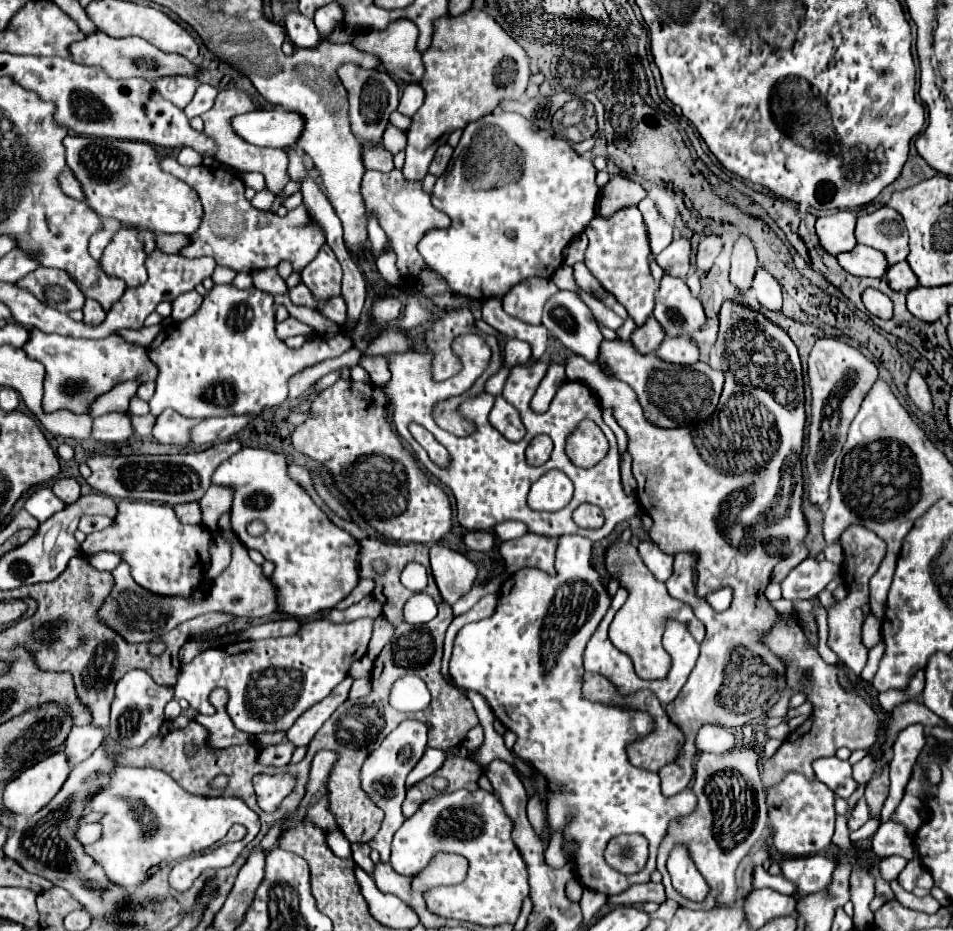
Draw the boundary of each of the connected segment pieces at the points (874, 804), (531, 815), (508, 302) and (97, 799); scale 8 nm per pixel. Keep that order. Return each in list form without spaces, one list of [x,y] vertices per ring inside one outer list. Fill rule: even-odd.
[[[883,766],[881,774],[875,780],[871,780],[865,790],[865,800],[871,808],[871,816],[879,818],[879,810],[881,810],[887,794],[889,794],[889,766]]]
[[[539,796],[529,798],[529,802],[527,802],[527,818],[529,818],[529,822],[531,822],[531,826],[535,828],[537,834],[541,834],[545,830],[545,810],[543,810],[543,804],[541,804]]]
[[[529,278],[527,282],[521,282],[507,292],[503,300],[503,310],[527,324],[541,324],[545,302],[557,292],[559,288],[552,280]]]
[[[115,768],[109,776],[109,784],[103,786],[97,794],[93,794],[87,802],[87,810],[101,812],[103,818],[99,820],[103,832],[101,838],[93,844],[83,846],[85,854],[91,856],[107,874],[107,880],[117,886],[133,888],[139,886],[143,880],[151,878],[153,868],[161,862],[169,864],[175,860],[189,858],[189,854],[199,854],[219,842],[233,824],[243,824],[247,828],[247,840],[251,842],[259,834],[259,816],[243,804],[241,798],[205,798],[187,794],[169,774],[163,774],[155,768]]]

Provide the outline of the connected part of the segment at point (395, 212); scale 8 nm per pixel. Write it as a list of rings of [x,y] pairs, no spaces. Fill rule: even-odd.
[[[367,170],[361,182],[361,194],[367,202],[367,214],[373,212],[379,214],[379,224],[383,226],[385,234],[389,236],[391,248],[397,254],[399,270],[405,278],[411,278],[413,282],[419,278],[419,270],[425,266],[421,254],[417,252],[417,242],[423,238],[423,234],[431,228],[449,228],[451,220],[441,210],[435,210],[431,204],[431,198],[427,192],[423,192],[421,182],[407,182],[403,178],[401,170],[391,170],[389,174]]]

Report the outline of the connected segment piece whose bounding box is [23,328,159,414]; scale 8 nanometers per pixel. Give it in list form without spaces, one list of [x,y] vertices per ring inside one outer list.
[[[31,330],[27,346],[23,346],[31,360],[37,360],[45,366],[45,396],[43,408],[47,412],[71,410],[73,414],[89,414],[91,404],[113,386],[135,380],[139,384],[155,380],[159,370],[151,362],[148,349],[127,342],[123,336],[111,336],[105,340],[83,340],[61,334],[45,334],[41,330]]]

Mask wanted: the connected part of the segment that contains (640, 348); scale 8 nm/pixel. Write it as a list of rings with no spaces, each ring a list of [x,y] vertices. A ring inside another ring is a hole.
[[[649,318],[641,328],[637,328],[629,342],[635,346],[635,350],[639,354],[653,354],[657,350],[657,346],[663,342],[665,334],[663,330],[659,330],[659,322],[655,322],[655,318]]]

